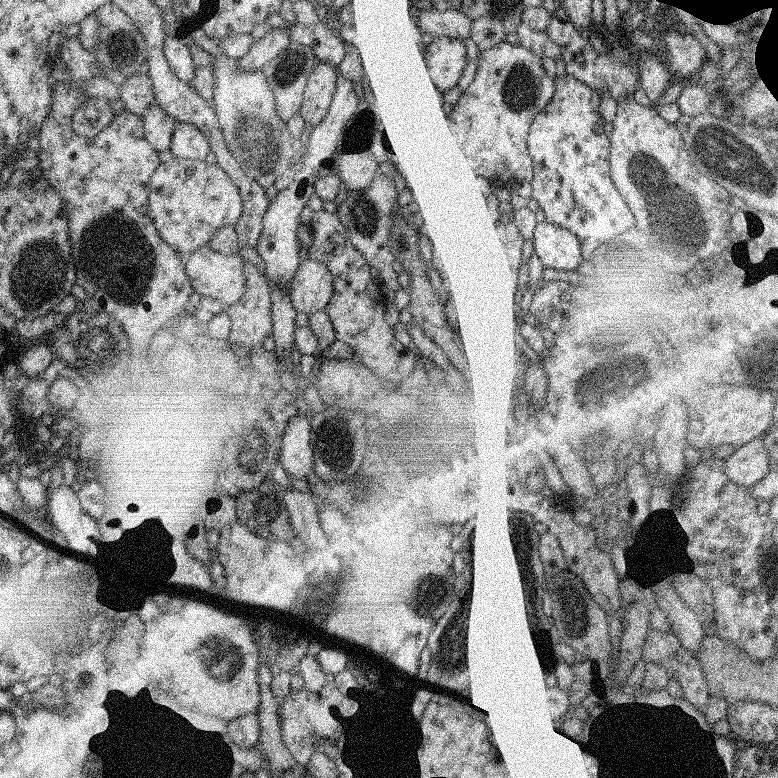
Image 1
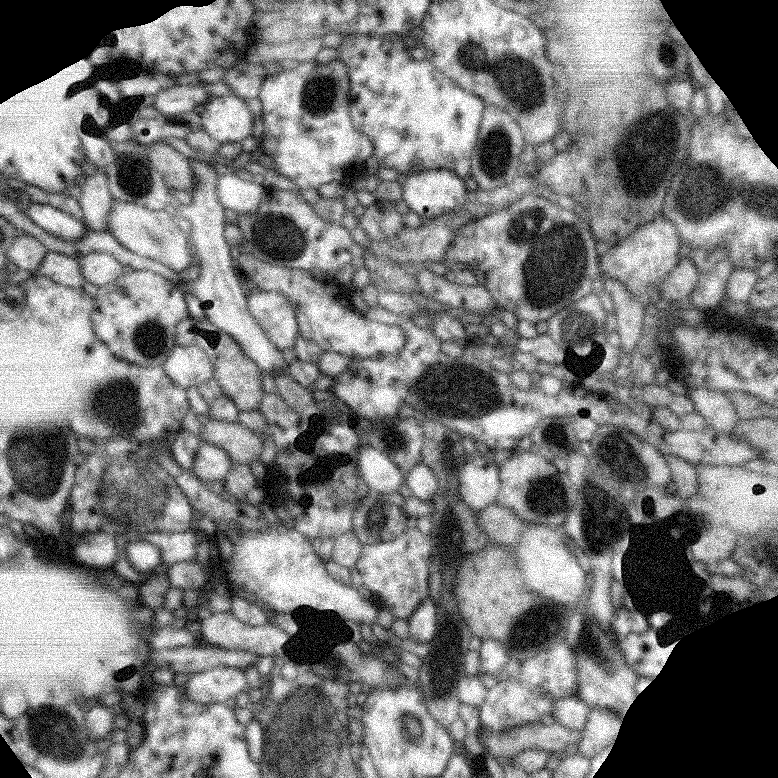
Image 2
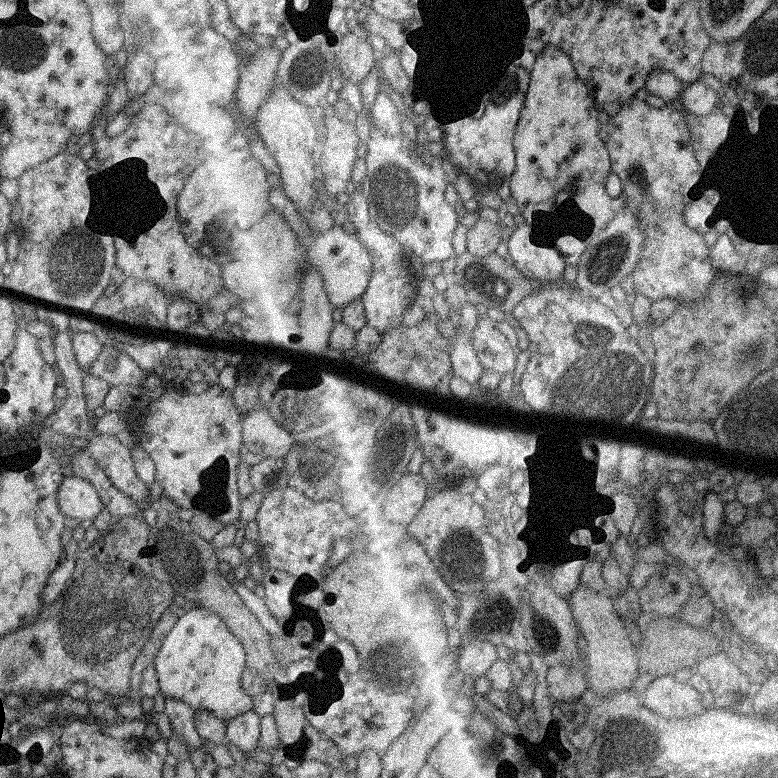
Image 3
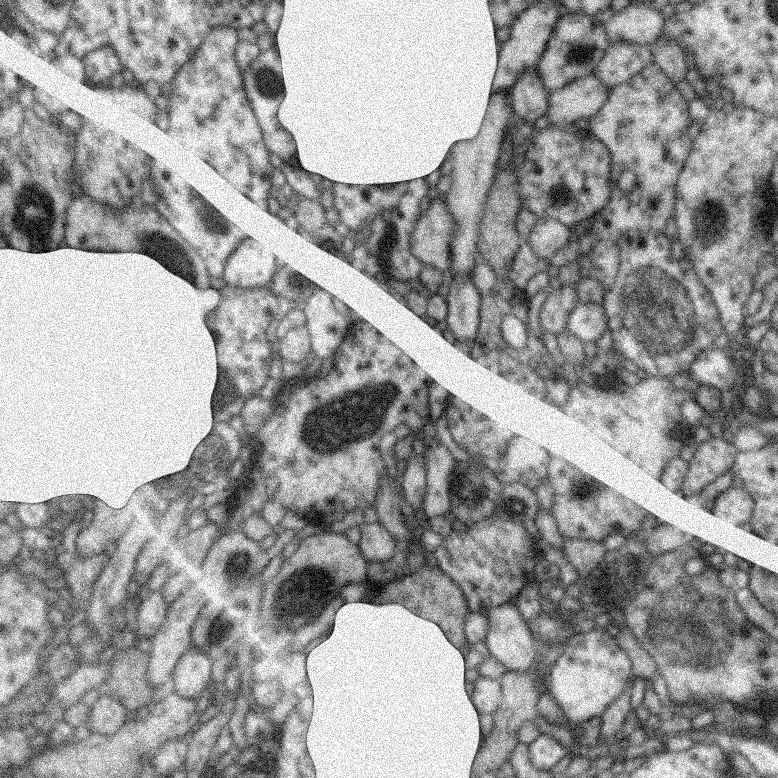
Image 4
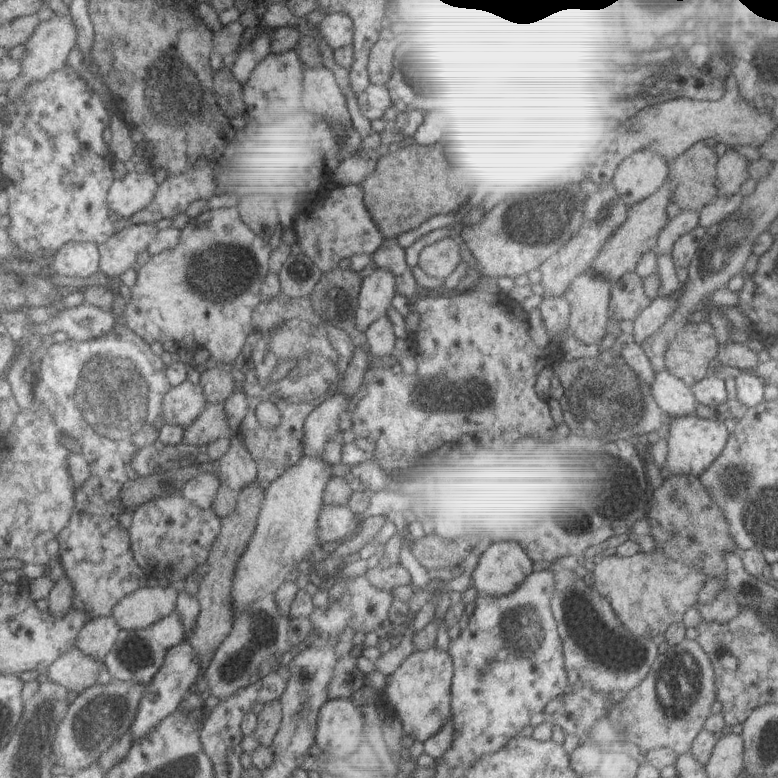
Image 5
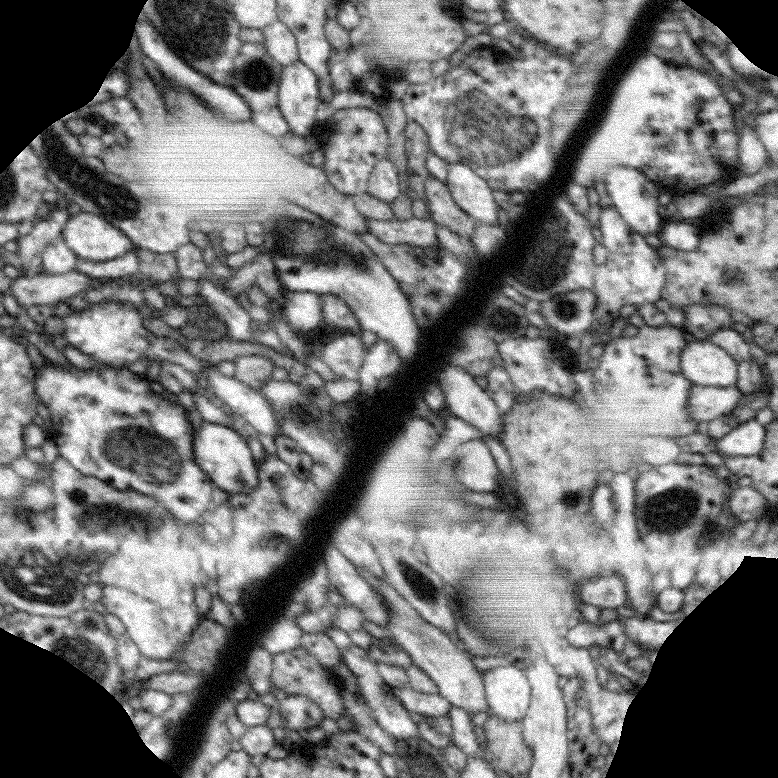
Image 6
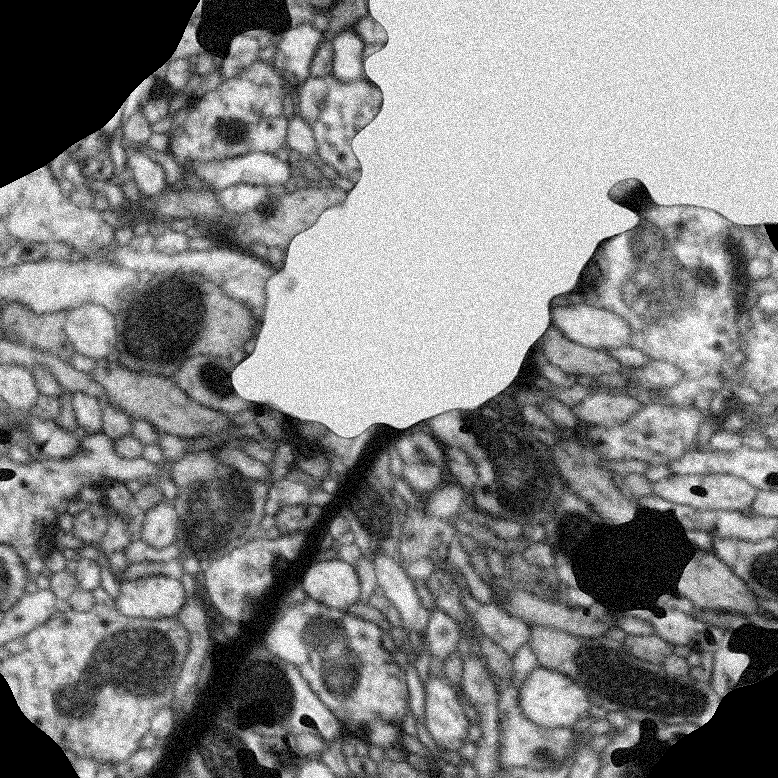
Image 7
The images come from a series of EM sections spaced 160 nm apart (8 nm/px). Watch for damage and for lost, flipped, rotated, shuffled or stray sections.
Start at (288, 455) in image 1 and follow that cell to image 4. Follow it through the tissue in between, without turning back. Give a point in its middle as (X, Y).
(438, 463)

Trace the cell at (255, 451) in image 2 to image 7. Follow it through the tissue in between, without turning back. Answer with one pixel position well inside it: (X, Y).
(567, 357)

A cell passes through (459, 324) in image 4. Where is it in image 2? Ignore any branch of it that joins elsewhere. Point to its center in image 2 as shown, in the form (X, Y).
(219, 290)

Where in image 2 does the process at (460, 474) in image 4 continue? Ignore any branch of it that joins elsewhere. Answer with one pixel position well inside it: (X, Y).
(376, 520)

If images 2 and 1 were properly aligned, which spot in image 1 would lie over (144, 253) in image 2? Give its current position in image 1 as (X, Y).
(241, 149)

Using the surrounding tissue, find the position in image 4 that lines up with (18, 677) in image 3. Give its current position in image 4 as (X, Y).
(776, 685)

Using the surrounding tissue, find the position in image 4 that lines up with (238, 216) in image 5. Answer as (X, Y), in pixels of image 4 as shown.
(594, 535)

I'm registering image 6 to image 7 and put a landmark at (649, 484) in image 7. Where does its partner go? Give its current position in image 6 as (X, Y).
(304, 145)

